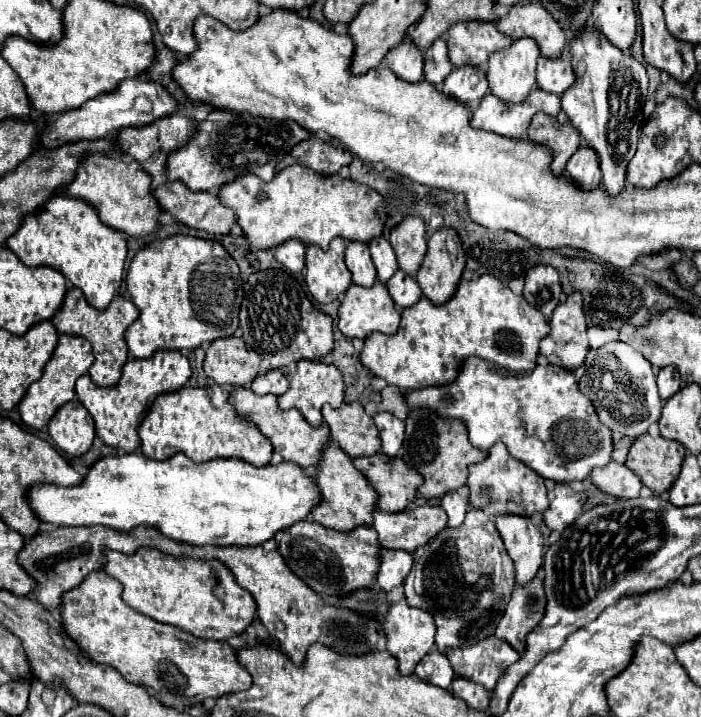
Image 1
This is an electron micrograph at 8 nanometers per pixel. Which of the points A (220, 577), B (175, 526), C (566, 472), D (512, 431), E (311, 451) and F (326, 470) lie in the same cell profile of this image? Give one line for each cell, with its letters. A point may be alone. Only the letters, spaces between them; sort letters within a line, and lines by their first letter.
A
B
C D
E
F

